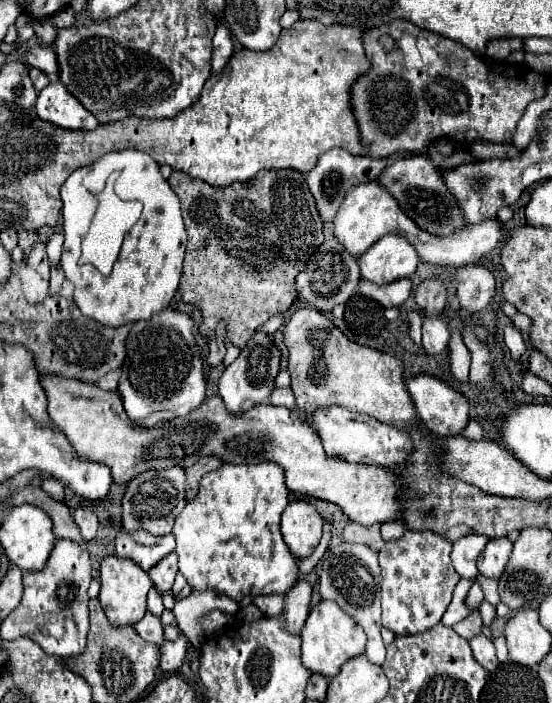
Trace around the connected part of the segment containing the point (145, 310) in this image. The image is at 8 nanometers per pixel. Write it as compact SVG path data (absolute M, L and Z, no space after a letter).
M129 149L129 161L123 161L121 175L117 179L117 195L121 199L139 199L143 203L143 215L139 223L131 227L127 239L123 241L123 251L119 253L115 267L109 277L103 277L95 267L83 265L79 267L79 243L85 233L85 225L81 223L81 215L85 213L85 191L91 191L91 185L83 183L87 169L77 169L61 187L63 199L63 227L65 227L65 245L61 255L61 267L65 271L65 279L69 279L75 287L73 299L83 315L107 325L121 327L127 323L135 323L139 319L151 319L165 307L169 307L181 277L181 263L187 243L185 225L181 219L179 197L173 193L169 183L161 177L159 165L147 153Z

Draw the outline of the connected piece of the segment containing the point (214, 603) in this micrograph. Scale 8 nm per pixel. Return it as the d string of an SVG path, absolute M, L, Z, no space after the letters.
M193 591L193 595L179 599L173 607L175 619L179 623L179 629L191 637L192 645L199 649L202 644L200 638L204 634L201 627L199 627L200 615L209 613L211 611L223 611L229 615L235 615L239 611L237 601L233 601L227 595L215 595L213 591Z

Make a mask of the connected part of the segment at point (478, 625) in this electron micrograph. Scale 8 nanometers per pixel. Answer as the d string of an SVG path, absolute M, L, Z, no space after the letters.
M469 613L463 621L459 621L455 627L455 633L457 635L461 635L463 639L473 639L475 635L479 635L481 633L481 629L483 629L483 623L481 623L481 617L479 617L479 613Z

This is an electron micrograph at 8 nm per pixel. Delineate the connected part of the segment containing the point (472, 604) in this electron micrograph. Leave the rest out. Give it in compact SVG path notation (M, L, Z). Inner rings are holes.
M475 583L475 585L471 587L465 603L467 603L467 607L469 607L471 611L479 611L479 607L481 607L481 603L483 603L483 591L481 591L479 583Z

